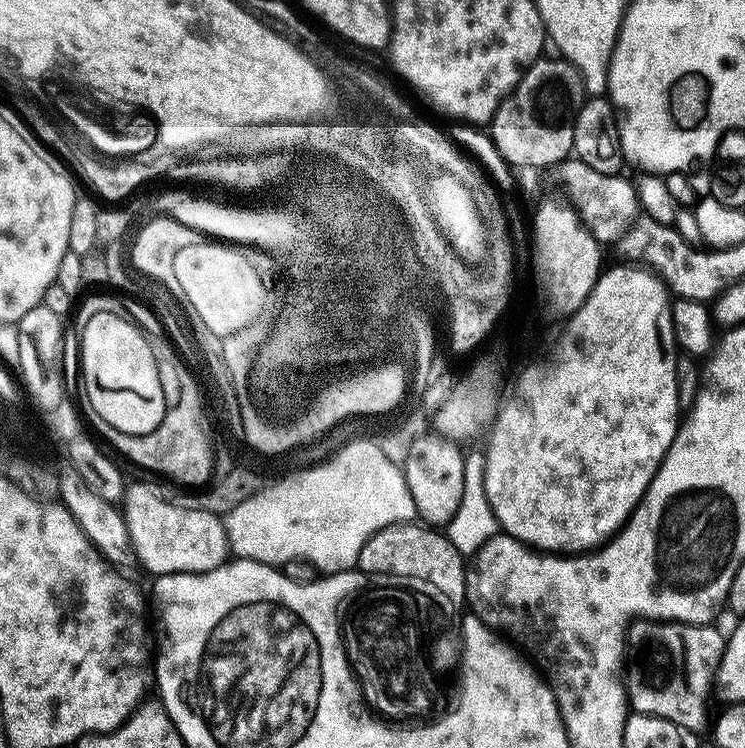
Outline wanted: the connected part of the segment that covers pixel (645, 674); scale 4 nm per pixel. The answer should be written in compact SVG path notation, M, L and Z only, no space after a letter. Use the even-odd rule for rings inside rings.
M637 620L628 626L626 637L630 659L626 664L626 687L632 712L666 718L680 729L700 732L708 720L708 695L714 692L714 673L724 657L725 633L706 624L678 624L659 620Z

